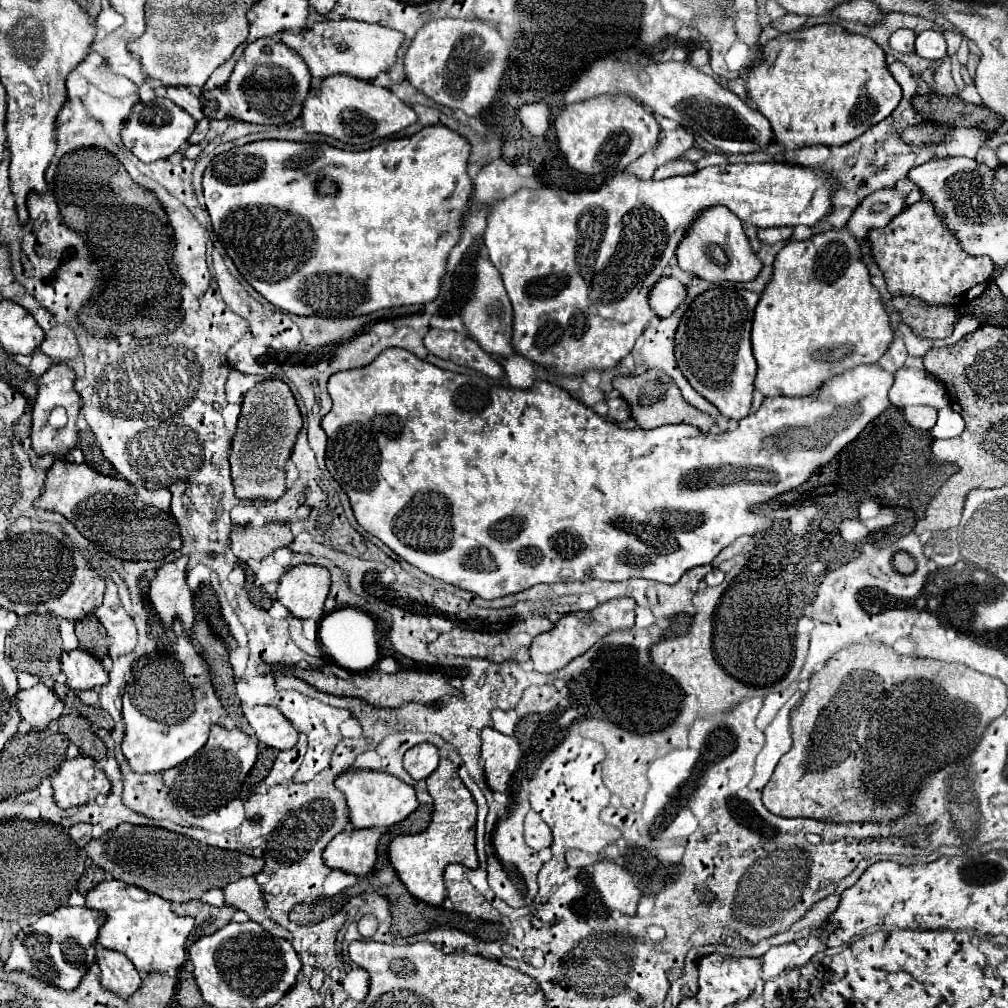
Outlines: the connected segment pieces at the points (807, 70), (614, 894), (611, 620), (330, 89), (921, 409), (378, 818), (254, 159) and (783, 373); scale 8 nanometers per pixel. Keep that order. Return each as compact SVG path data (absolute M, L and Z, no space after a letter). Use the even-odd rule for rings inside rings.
M818 24L780 34L764 44L762 56L764 58L748 70L746 88L756 108L770 120L774 138L784 150L798 150L814 144L846 144L864 134L870 126L888 118L902 98L900 84L886 66L884 50L868 36L850 34L840 24Z
M600 858L592 868L592 880L602 896L602 902L610 910L620 910L624 914L636 914L640 900L640 890L632 874L610 858Z
M614 598L614 600L600 604L598 608L590 610L590 612L570 612L570 614L562 616L556 622L554 630L544 632L534 638L534 642L530 646L530 660L534 664L534 670L546 672L546 674L556 672L556 670L564 668L576 656L590 650L608 632L632 628L634 626L634 606L636 606L636 602L632 598Z
M334 74L324 78L318 90L308 94L300 120L304 130L310 134L318 132L346 144L364 144L404 130L406 126L416 122L416 114L408 104L404 104L400 98L396 98L394 92L386 88L352 76Z
M906 406L902 408L902 412L904 412L906 422L918 430L930 430L938 418L936 410L928 406Z
M346 770L336 778L336 788L342 790L348 800L350 822L354 824L354 828L390 828L418 808L414 788L386 772Z
M434 124L426 126L420 132L416 132L410 138L400 140L386 140L370 150L362 152L348 152L334 148L330 144L302 144L302 142L288 142L288 140L260 140L252 142L240 148L232 148L224 154L214 156L214 160L208 164L204 172L204 198L206 208L212 218L214 232L218 234L222 246L226 248L228 256L234 260L240 274L248 280L248 284L262 294L268 302L274 306L298 314L298 316L322 316L322 318L340 318L340 316L362 316L370 314L382 308L394 308L394 306L408 306L408 304L426 304L432 302L440 290L446 276L446 262L450 250L460 242L462 228L464 228L464 216L468 212L468 204L472 198L472 180L468 176L468 158L470 158L470 142L460 136L458 132L450 130L448 126ZM318 178L328 178L332 182L338 182L340 192L338 196L318 196L314 192L314 182Z
M842 228L842 230L826 230L826 232L820 232L820 234L814 234L812 238L808 240L802 240L802 242L788 242L776 256L776 262L774 262L774 274L772 274L772 280L768 282L768 286L764 288L762 296L760 296L760 302L754 310L754 324L752 324L752 352L754 352L754 358L758 362L758 374L756 374L756 380L754 380L754 388L758 392L762 392L764 396L808 396L808 394L816 394L816 390L820 390L820 386L824 386L826 380L834 378L834 376L840 376L844 374L846 370L854 368L854 366L860 366L860 364L874 364L878 362L878 358L888 350L890 342L894 338L894 332L892 332L892 326L890 326L890 320L888 320L888 314L886 314L886 308L880 300L880 292L878 288L870 282L870 272L866 268L866 264L862 262L862 248L860 248L860 242L856 240L856 236L848 230L848 228Z

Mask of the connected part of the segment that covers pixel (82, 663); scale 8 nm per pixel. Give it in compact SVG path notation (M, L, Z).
M72 650L72 652L64 652L62 654L62 672L66 674L66 684L72 690L88 690L88 688L96 688L96 686L104 686L108 682L108 672L102 668L102 662L92 656L90 652L84 650Z

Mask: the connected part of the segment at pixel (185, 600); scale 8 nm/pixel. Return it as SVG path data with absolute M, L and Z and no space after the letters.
M180 556L172 562L162 564L150 582L148 596L166 626L172 626L174 620L180 620L190 634L190 628L194 624L194 604L192 592L186 584L186 562L188 556Z

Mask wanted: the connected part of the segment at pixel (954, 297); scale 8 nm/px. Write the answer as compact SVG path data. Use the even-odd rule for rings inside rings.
M926 200L904 208L886 228L872 230L870 236L874 260L884 272L890 294L916 296L930 304L960 306L980 296L988 286L994 262L988 256L974 258L964 254Z

